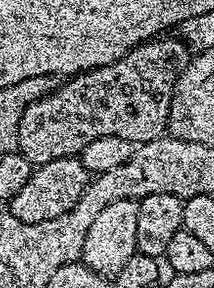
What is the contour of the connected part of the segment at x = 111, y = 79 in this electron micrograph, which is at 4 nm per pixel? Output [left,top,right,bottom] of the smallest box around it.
[16,37,190,165]

